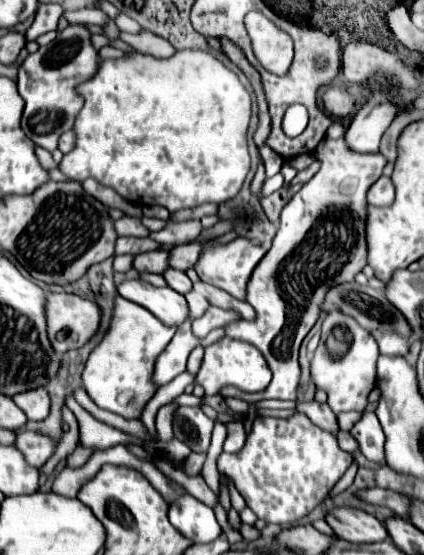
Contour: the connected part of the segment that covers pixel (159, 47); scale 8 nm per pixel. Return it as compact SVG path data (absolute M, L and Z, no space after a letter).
M122 32L122 40L128 42L130 46L134 46L138 52L146 52L148 56L166 58L166 56L174 56L174 52L176 52L166 40L158 38L152 32L142 32L142 34L136 34L136 36Z

